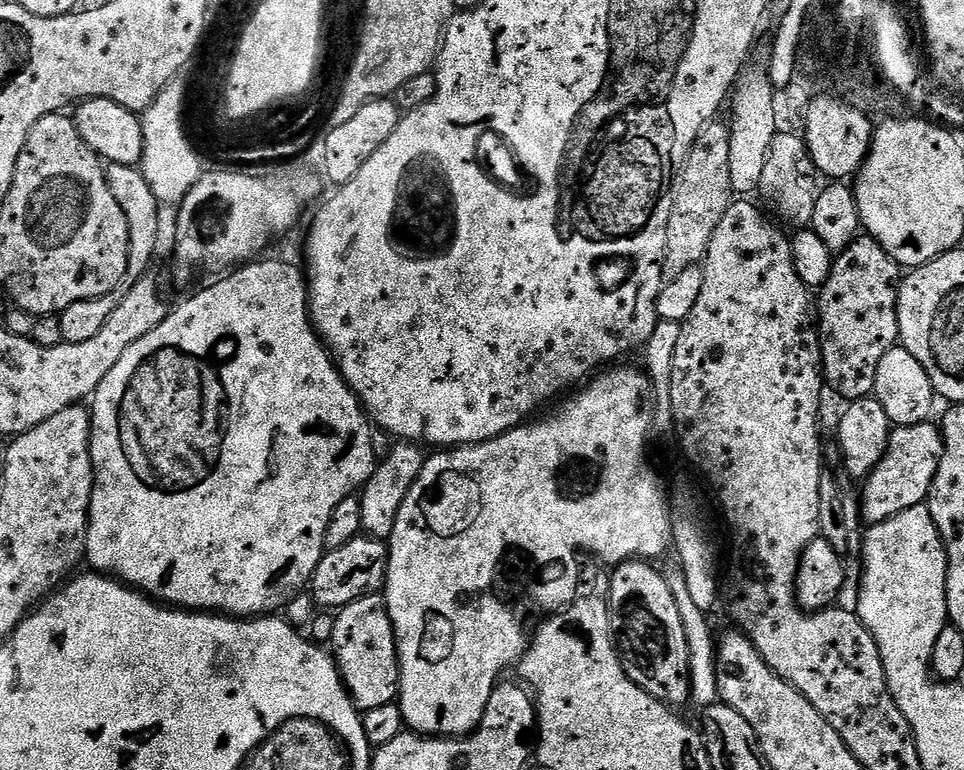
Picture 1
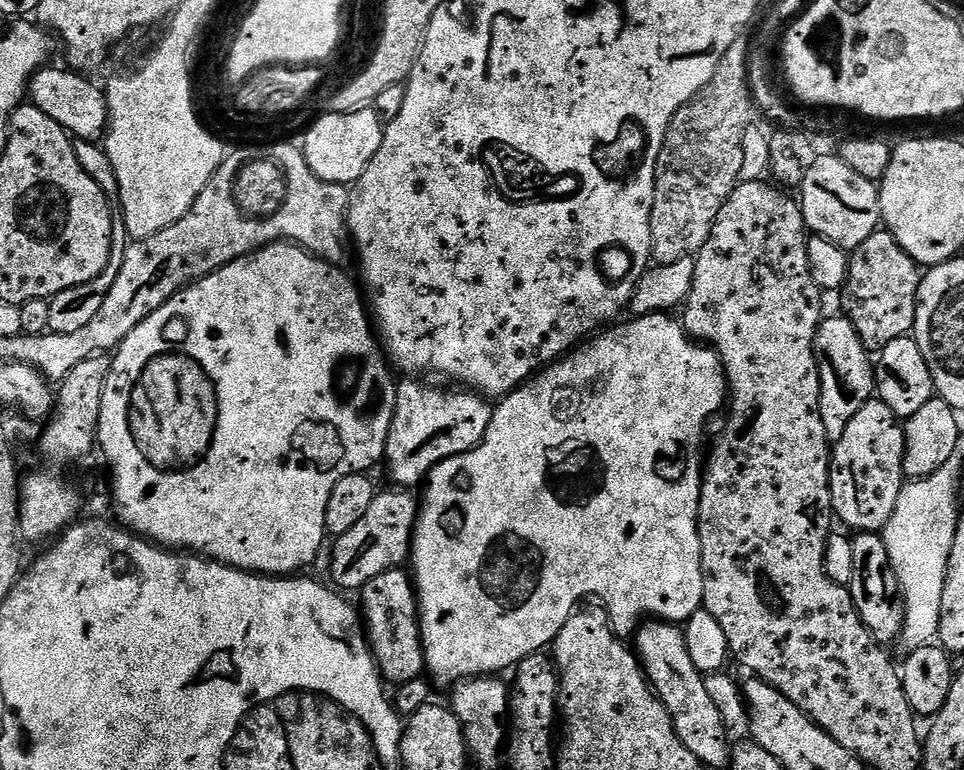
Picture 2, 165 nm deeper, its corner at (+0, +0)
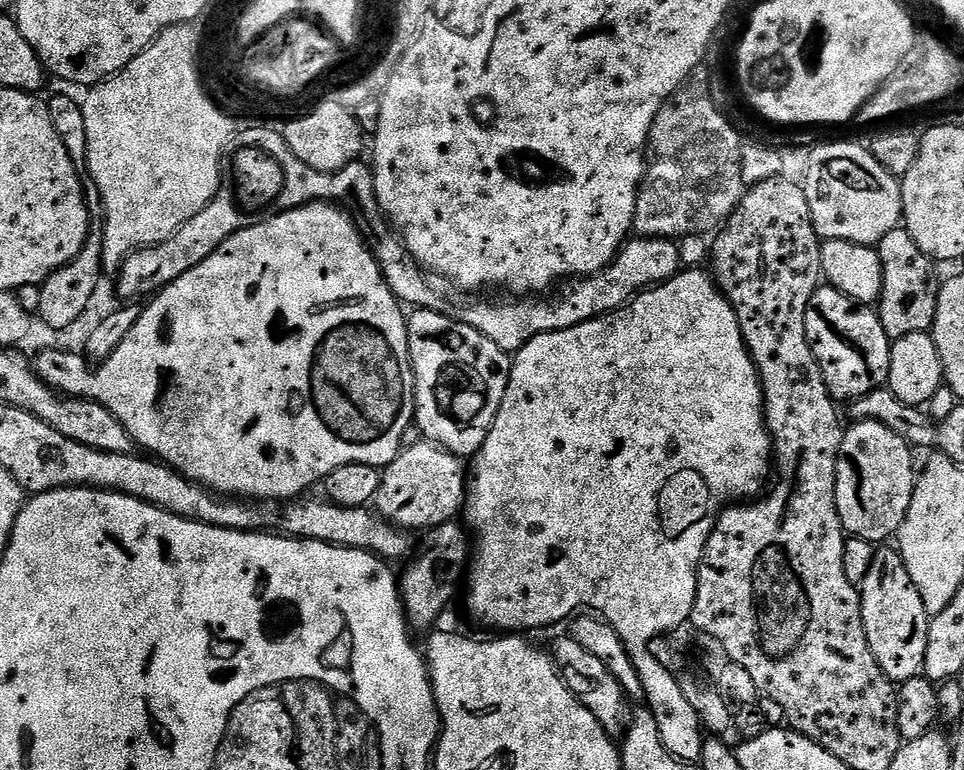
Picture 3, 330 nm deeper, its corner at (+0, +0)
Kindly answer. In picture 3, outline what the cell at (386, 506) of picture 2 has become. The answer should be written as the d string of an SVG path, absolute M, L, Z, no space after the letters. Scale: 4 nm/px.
M409 443L396 455L394 462L386 465L374 501L375 511L382 519L405 530L431 530L455 521L466 504L465 461L439 444L419 443Z

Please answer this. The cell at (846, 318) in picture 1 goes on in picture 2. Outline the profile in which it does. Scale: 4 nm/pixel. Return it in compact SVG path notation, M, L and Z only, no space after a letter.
M878 230L862 242L862 246L851 249L848 257L848 277L842 289L844 296L843 315L853 324L854 330L860 336L861 342L868 350L885 348L894 338L909 335L916 326L916 299L918 286L922 275L921 265L916 263L906 250L894 238L894 234L887 230Z

